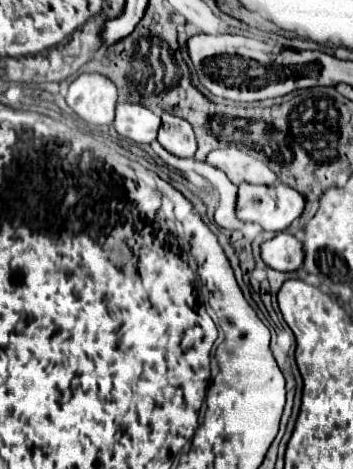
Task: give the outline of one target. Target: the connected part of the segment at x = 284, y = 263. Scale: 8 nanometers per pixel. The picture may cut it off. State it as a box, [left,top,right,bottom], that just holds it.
[261,231,303,271]

